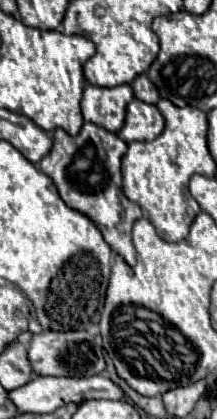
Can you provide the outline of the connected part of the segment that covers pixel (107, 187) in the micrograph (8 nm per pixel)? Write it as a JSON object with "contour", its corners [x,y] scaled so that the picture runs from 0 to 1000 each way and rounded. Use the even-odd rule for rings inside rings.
{"contour":[[[396,291],[350,325],[323,325],[267,305],[249,315],[249,353],[230,358],[221,372],[203,372],[184,382],[175,396],[249,434],[249,444],[267,449],[267,463],[304,482],[304,492],[406,516],[470,554],[507,597],[525,606],[562,611],[590,635],[618,635],[627,597],[608,582],[608,539],[627,525],[654,520],[654,501],[627,482],[590,477],[562,463],[553,387],[562,387],[562,372],[581,368],[581,358],[590,358],[590,348],[535,320],[442,301],[424,291]],[[387,353],[396,353],[396,401],[323,401],[341,372],[369,368]]]}

